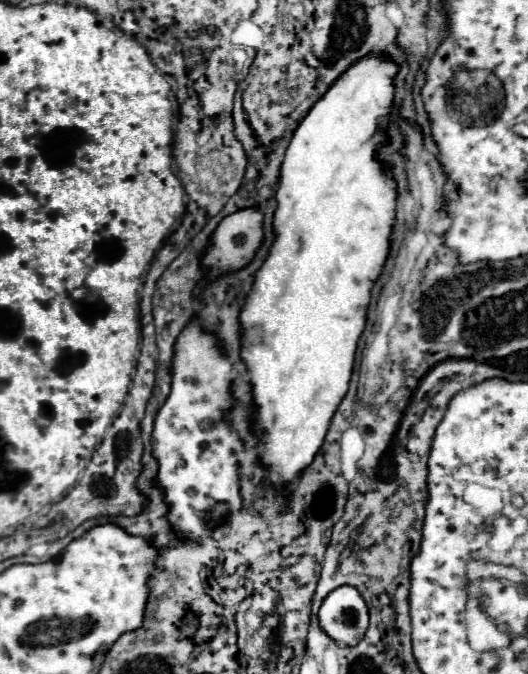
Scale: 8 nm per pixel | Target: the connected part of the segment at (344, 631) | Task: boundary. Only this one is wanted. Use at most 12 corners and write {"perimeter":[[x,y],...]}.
{"perimeter":[[356,587],[326,595],[320,629],[354,647],[368,629],[368,607]]}

